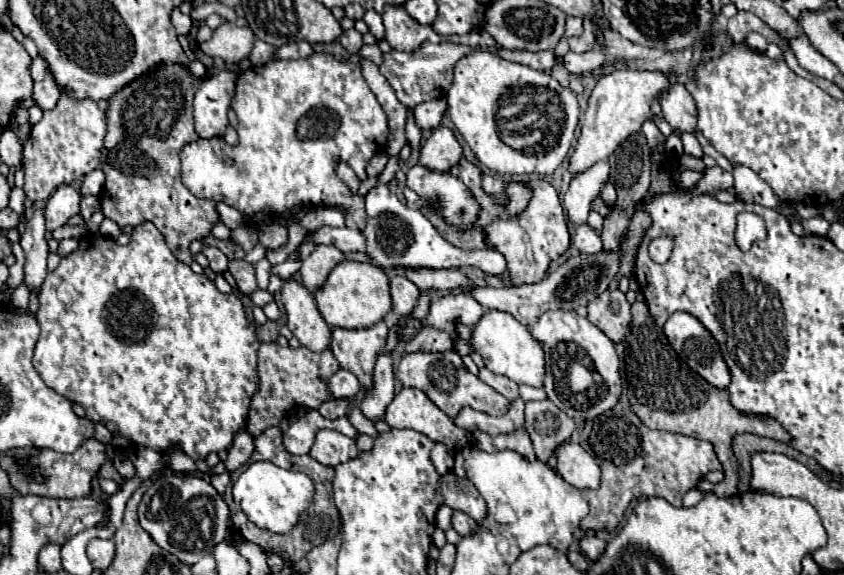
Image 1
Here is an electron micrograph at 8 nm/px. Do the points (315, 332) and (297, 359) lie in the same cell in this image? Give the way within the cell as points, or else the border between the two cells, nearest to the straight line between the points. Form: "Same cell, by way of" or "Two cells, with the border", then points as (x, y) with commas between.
Two cells, with the border (301, 346), (305, 346), (305, 348), (308, 348), (309, 350), (311, 350), (311, 352), (316, 353), (321, 353), (325, 350), (330, 349)

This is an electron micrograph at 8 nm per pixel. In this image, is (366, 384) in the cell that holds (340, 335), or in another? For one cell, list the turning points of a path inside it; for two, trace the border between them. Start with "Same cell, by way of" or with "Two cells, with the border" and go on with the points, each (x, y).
Same cell, by way of (352, 350), (358, 370)

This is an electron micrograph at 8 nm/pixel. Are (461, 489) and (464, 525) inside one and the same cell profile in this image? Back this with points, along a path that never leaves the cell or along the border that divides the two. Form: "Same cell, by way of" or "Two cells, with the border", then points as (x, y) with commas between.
Two cells, with the border (454, 511), (464, 512), (465, 514), (472, 516), (473, 520), (476, 520), (478, 523)

